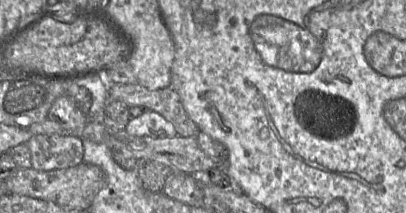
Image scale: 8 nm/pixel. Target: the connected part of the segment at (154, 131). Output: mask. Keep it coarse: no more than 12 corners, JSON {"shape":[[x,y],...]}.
{"shape":[[153,110],[131,118],[137,137],[172,138],[174,126]]}

